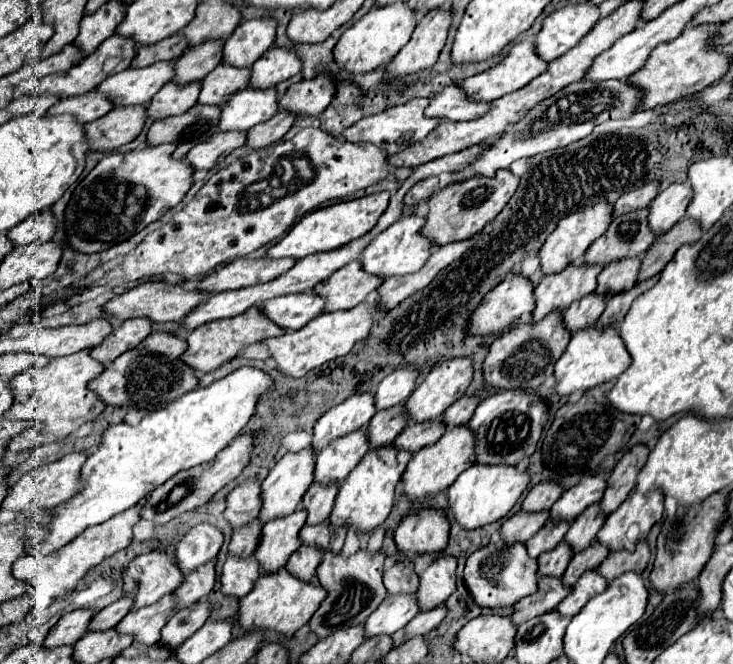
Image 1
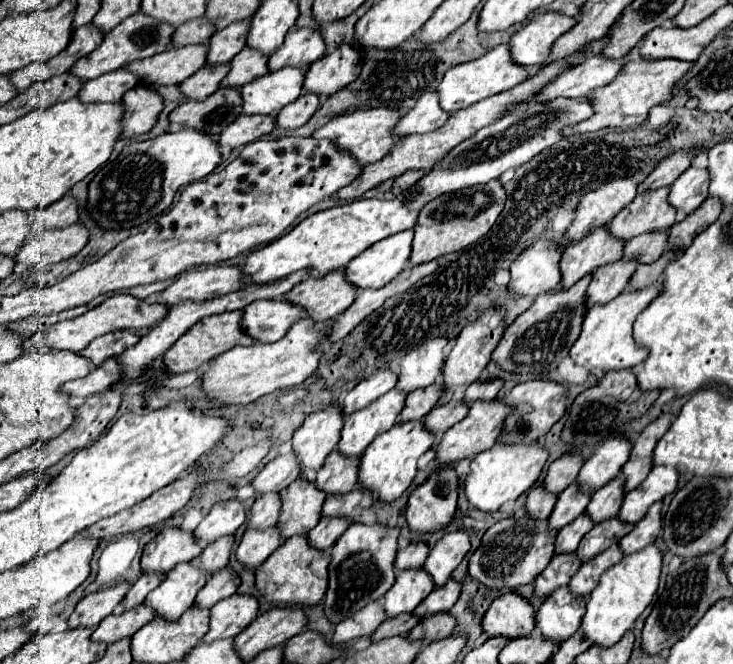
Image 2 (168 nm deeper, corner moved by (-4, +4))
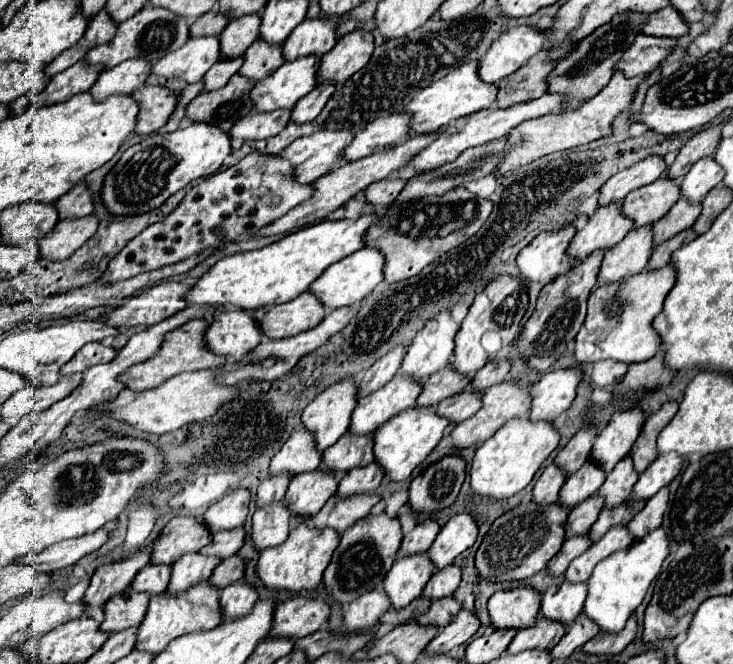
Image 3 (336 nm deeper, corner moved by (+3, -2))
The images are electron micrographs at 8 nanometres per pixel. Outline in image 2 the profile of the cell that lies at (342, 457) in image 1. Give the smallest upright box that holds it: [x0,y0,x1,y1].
[338,389,406,455]

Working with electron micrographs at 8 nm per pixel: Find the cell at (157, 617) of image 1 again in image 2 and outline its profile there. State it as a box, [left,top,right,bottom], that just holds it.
[146,563,208,621]

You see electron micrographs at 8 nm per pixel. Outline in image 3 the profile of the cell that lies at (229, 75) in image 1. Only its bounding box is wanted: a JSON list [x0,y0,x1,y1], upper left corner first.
[239,39,285,81]

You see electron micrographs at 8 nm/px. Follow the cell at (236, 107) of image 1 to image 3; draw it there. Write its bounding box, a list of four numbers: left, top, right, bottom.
[251,55,319,113]

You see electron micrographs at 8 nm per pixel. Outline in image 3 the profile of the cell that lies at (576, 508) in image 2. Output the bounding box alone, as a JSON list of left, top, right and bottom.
[559,461,605,511]

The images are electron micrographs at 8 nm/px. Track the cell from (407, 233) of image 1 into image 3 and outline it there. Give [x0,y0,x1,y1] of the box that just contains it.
[311,247,385,311]

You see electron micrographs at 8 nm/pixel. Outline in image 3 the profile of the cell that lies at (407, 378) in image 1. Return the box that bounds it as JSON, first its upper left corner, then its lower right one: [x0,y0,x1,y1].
[399,311,459,383]

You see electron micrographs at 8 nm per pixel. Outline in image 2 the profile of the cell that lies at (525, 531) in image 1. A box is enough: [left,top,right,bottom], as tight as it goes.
[526,485,556,519]

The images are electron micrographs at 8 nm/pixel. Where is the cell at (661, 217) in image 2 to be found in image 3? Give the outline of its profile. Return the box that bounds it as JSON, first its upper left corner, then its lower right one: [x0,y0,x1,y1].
[621,179,679,229]

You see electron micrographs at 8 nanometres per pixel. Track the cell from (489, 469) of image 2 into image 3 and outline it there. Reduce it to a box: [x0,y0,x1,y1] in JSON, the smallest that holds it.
[471,417,559,499]

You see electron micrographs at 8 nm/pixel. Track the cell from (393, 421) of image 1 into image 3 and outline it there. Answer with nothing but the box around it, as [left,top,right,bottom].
[415,365,469,409]

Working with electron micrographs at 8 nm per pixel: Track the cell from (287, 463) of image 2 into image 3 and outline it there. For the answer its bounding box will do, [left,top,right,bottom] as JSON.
[269,431,321,477]

